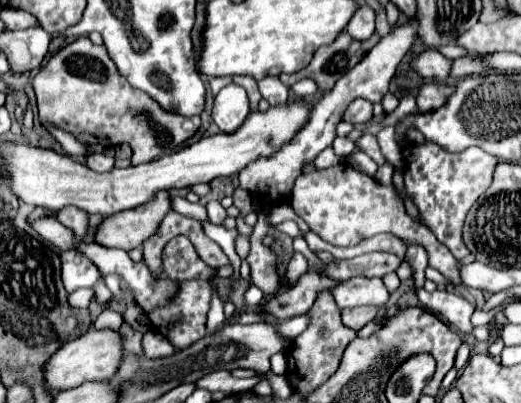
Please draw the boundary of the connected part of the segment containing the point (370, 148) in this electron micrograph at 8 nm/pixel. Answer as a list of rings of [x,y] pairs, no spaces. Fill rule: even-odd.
[[[363,133],[363,135],[355,141],[355,147],[359,147],[361,151],[365,151],[378,166],[383,165],[386,161],[381,153],[375,135],[371,135],[371,133]]]

